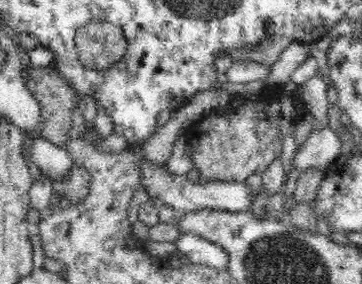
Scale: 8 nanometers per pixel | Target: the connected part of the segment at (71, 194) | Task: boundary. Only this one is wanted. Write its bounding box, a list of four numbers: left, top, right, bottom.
[52,164,91,207]

